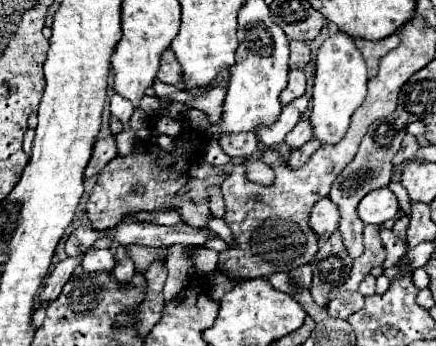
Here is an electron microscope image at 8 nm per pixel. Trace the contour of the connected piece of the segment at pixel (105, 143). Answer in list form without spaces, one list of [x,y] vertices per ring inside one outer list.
[[[115,137],[109,139],[99,139],[95,141],[89,165],[85,167],[85,177],[91,177],[95,173],[99,173],[113,157],[117,155],[117,147],[115,147]]]

